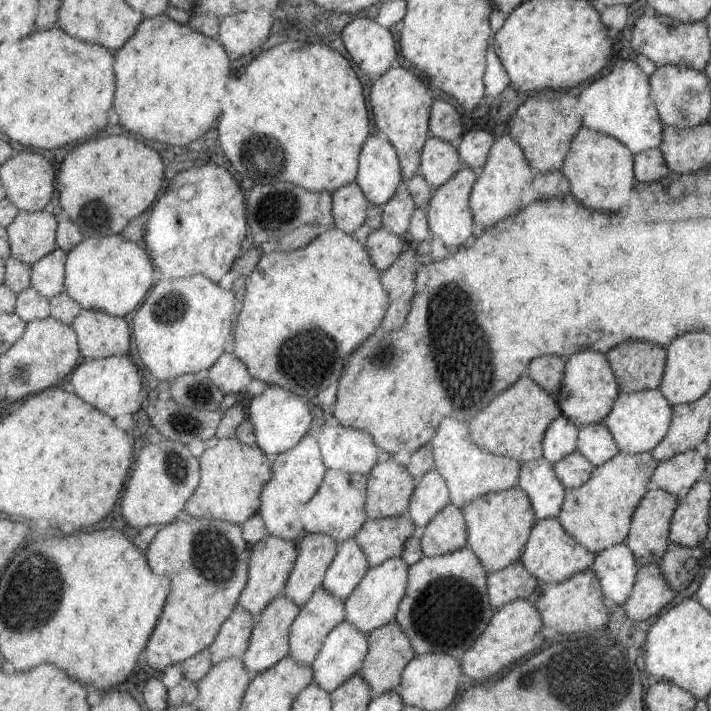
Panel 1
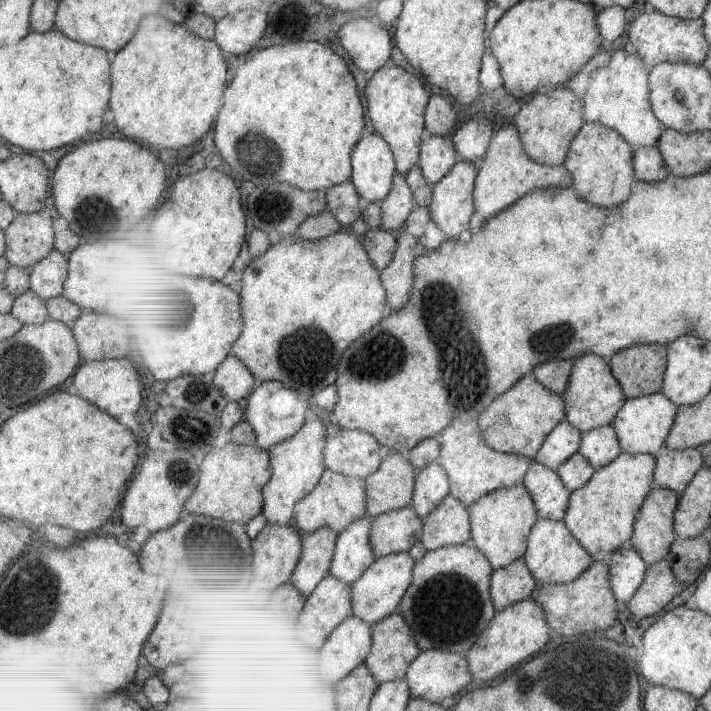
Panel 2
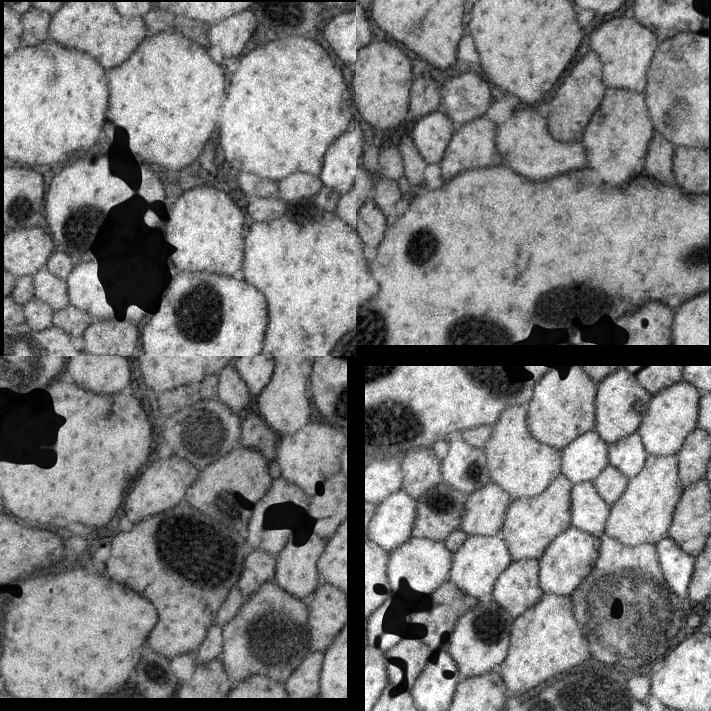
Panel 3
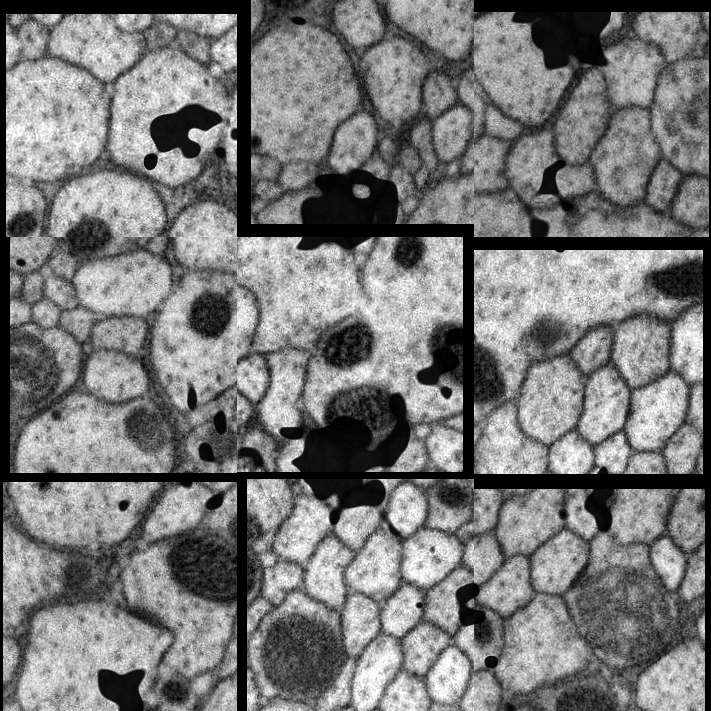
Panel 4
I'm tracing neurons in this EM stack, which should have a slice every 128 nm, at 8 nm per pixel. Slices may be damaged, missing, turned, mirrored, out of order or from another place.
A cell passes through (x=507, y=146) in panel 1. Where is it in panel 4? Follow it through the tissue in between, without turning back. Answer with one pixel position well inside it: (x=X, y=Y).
(x=535, y=172)

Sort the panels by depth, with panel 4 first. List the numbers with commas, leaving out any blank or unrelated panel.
4, 3, 2, 1

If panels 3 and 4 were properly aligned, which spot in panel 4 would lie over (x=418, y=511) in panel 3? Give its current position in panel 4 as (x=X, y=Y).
(x=419, y=506)

